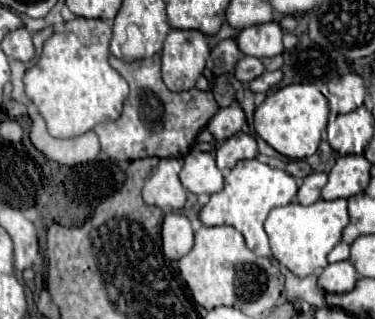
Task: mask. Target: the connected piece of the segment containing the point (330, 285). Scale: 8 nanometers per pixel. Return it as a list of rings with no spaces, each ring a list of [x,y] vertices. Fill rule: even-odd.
[[[349,261],[331,263],[319,275],[319,287],[327,293],[349,293],[357,283],[357,271]]]

